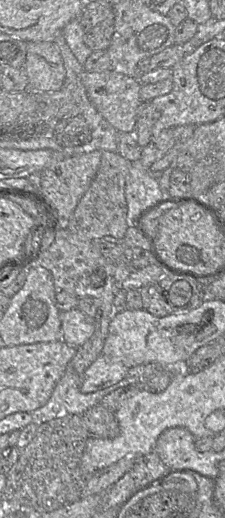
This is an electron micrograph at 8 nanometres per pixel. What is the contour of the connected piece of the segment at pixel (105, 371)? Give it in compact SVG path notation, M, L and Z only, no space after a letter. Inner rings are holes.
M101 354L82 374L80 391L92 393L107 388L124 379L130 371L123 364Z

